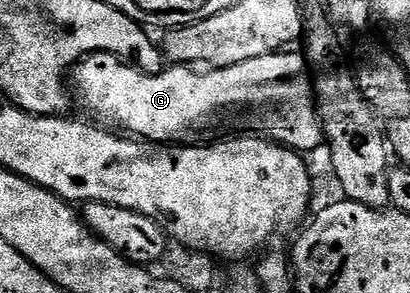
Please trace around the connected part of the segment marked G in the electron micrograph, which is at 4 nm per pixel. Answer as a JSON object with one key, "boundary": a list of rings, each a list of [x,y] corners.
{"boundary":[[[275,52],[244,60],[240,64],[217,68],[195,68],[181,64],[163,69],[161,74],[145,74],[136,66],[114,54],[87,54],[73,67],[68,86],[73,97],[86,110],[111,122],[111,127],[150,144],[194,144],[205,134],[214,134],[225,126],[247,126],[247,131],[287,146],[289,150],[307,152],[324,142],[322,121],[314,104],[314,87],[301,53]]]}

